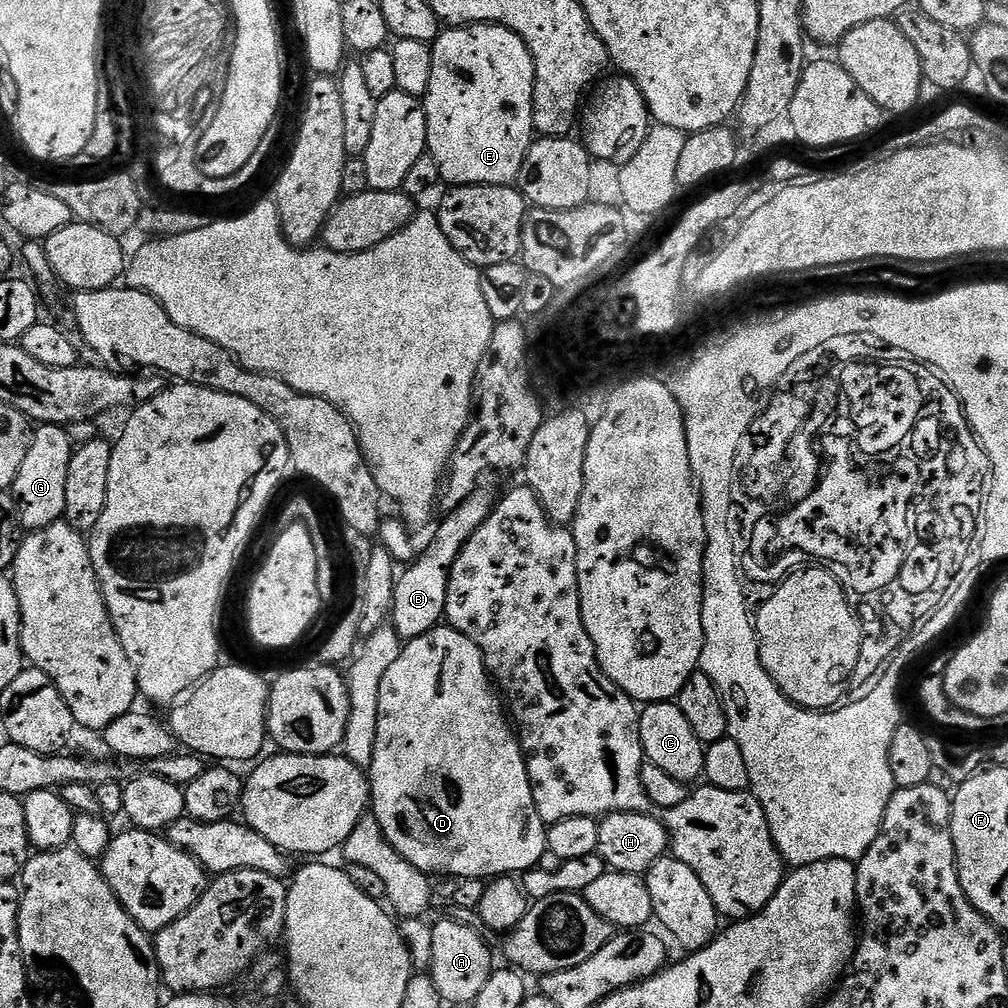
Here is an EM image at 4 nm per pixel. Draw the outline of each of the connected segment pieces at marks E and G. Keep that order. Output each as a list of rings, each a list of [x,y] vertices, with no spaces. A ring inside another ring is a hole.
[[[466,24],[448,26],[432,41],[434,67],[430,74],[430,90],[422,97],[426,114],[427,155],[438,162],[440,179],[448,186],[470,186],[471,184],[489,184],[490,186],[512,186],[516,184],[518,174],[522,170],[522,162],[526,162],[526,154],[534,139],[534,58],[514,30],[504,28],[500,24]]]
[[[41,424],[32,432],[32,441],[28,444],[26,458],[18,469],[18,478],[14,478],[10,489],[20,512],[20,527],[24,530],[45,528],[57,523],[66,510],[66,474],[70,470],[70,458],[74,451],[74,443],[68,437],[69,429],[59,424]]]

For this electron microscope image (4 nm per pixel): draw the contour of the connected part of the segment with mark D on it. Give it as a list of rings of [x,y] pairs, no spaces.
[[[437,626],[432,632],[422,634],[418,638],[407,641],[401,647],[394,666],[386,670],[386,678],[382,678],[382,686],[378,686],[378,734],[374,742],[374,758],[371,768],[367,769],[370,785],[370,812],[375,816],[378,826],[386,834],[386,838],[418,870],[429,874],[437,872],[440,876],[456,876],[467,878],[495,878],[509,874],[523,874],[539,865],[542,854],[548,851],[548,833],[544,820],[534,806],[534,794],[528,777],[528,767],[524,761],[524,751],[501,701],[496,701],[493,681],[484,665],[484,655],[458,630],[447,626]]]

